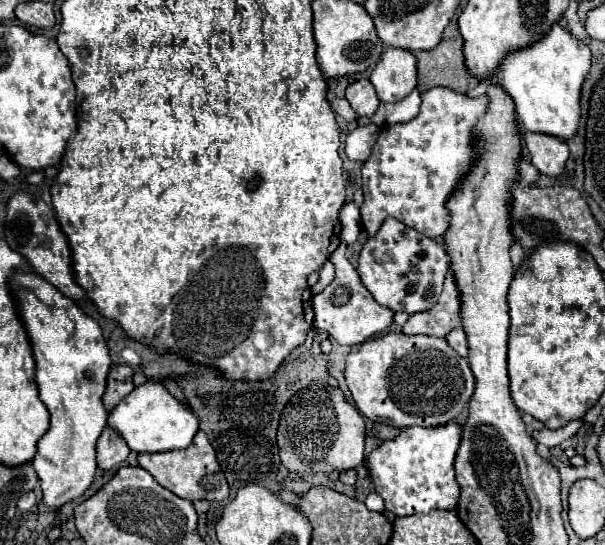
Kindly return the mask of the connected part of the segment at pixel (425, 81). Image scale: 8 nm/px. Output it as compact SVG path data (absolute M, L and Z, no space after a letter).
M456 19L450 21L442 35L442 41L430 51L414 53L418 59L418 91L426 93L434 87L446 87L456 93L468 93L478 85L478 79L470 77L464 67L462 37L458 33Z

